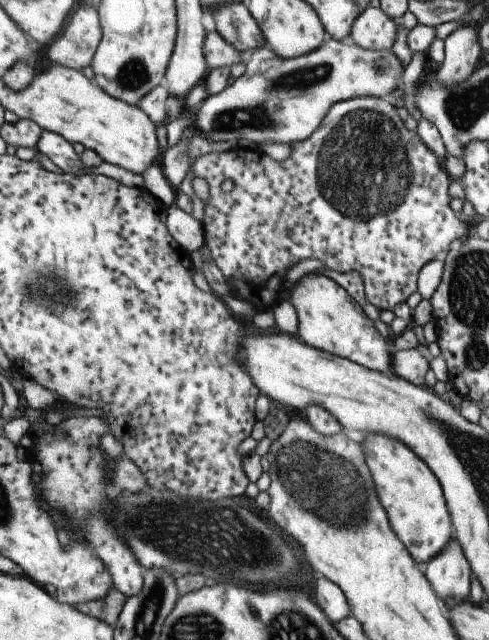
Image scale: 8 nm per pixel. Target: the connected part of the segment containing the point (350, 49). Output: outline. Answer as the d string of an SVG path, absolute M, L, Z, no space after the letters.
M332 38L296 58L280 58L267 46L260 46L245 57L244 72L232 84L203 100L196 114L181 115L164 126L168 147L176 146L187 127L208 141L244 138L255 144L276 142L290 146L306 140L320 126L334 102L358 97L386 98L396 90L402 76L402 64L391 48L363 49Z

